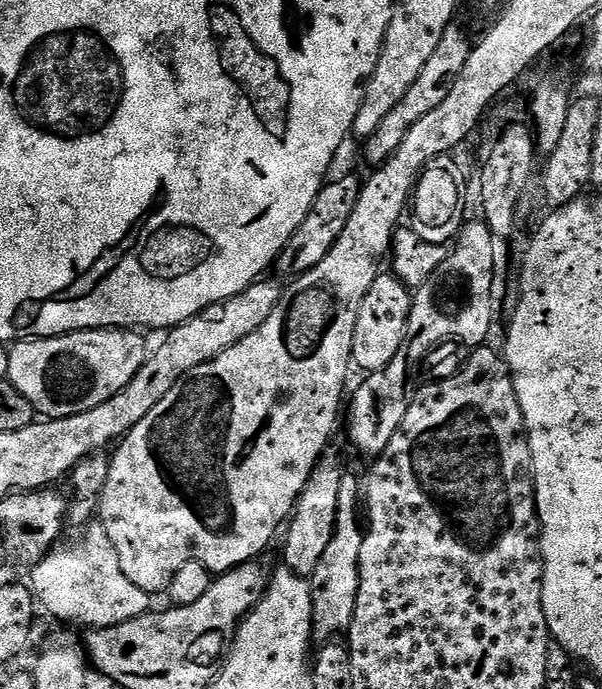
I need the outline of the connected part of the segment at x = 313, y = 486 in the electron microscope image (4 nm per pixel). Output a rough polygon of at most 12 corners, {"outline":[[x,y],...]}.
{"outline":[[320,460],[290,517],[284,564],[311,577],[336,529],[340,460]]}

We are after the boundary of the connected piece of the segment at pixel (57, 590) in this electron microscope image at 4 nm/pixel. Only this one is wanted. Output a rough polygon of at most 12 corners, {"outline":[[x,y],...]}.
{"outline":[[103,527],[30,573],[52,616],[109,628],[149,611]]}

